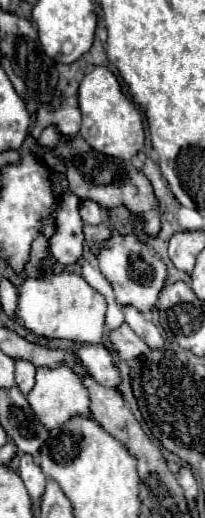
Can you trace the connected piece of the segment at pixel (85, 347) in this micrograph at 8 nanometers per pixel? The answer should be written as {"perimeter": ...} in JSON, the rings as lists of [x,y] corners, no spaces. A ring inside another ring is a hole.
{"perimeter":[[[81,343],[73,353],[79,365],[87,371],[87,377],[95,379],[99,385],[109,389],[117,389],[121,385],[121,373],[115,365],[115,359],[103,343],[99,345]]]}

